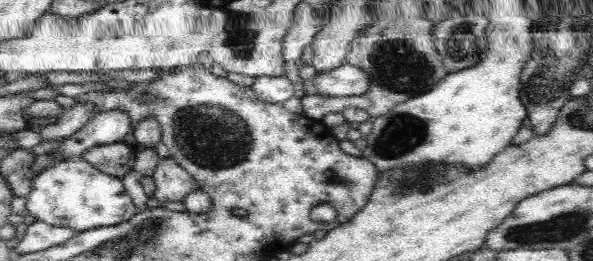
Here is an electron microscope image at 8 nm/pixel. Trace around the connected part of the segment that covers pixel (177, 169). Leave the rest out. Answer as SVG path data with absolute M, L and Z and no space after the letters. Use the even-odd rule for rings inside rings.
M171 155L158 161L151 176L156 182L154 199L158 201L182 201L188 193L199 189L193 175Z

